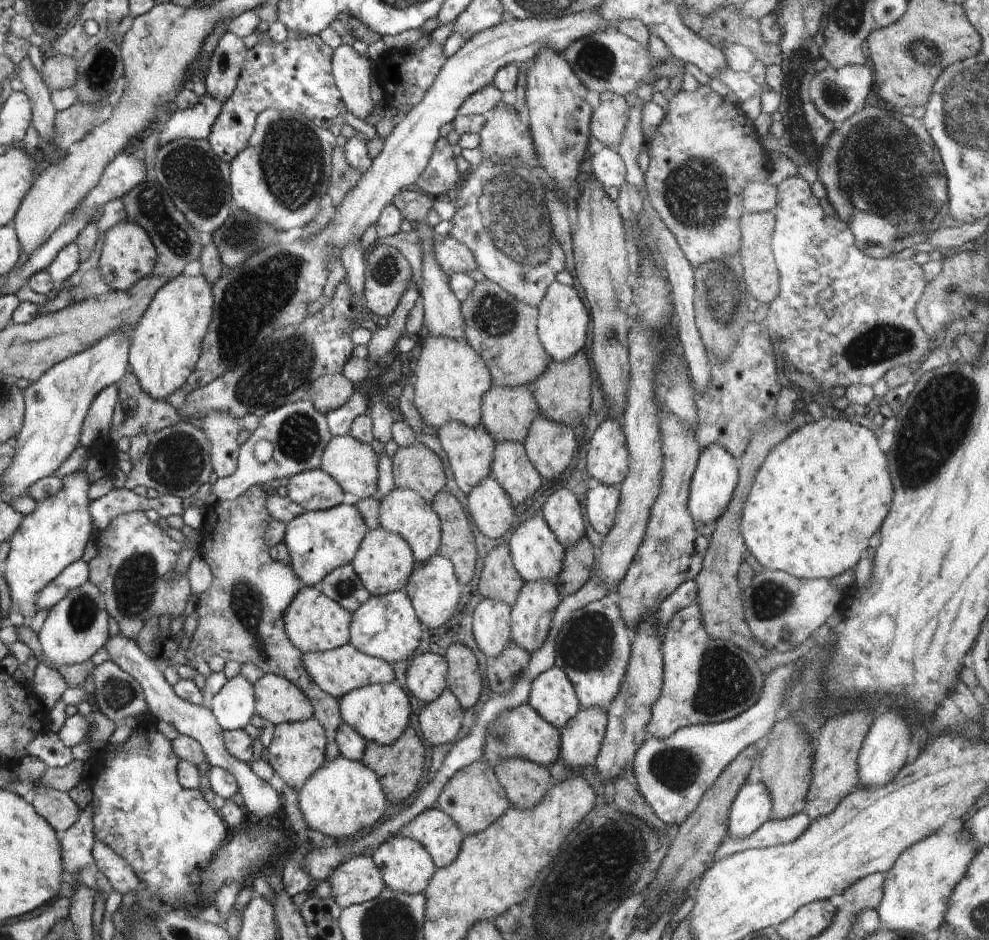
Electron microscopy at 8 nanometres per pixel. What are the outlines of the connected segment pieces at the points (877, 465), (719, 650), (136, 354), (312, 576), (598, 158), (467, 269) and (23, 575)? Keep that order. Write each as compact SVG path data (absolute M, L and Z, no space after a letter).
M824 416L818 421L812 420L801 424L788 438L776 444L776 447L772 448L770 454L766 456L760 470L758 470L754 477L750 492L744 503L740 522L740 534L742 534L747 550L764 568L770 568L773 571L784 571L794 576L794 578L804 578L804 580L806 578L808 580L812 580L812 578L836 578L838 574L842 574L846 570L852 570L870 549L868 540L880 530L892 506L893 494L892 480L890 480L888 472L888 460L886 460L884 453L880 451L876 435L874 435L871 429L863 427L858 423L852 423L846 418L838 417L833 419Z
M692 604L678 610L668 622L661 643L663 684L658 700L652 705L646 726L648 736L665 739L688 725L730 720L748 710L760 698L764 676L754 660L734 642L712 638L702 624L700 606Z
M180 274L169 279L154 295L151 306L132 331L131 348L128 348L129 370L154 400L166 400L179 391L196 368L202 354L202 340L213 317L213 306L212 286L200 275Z
M339 504L330 510L306 511L287 522L284 544L291 558L291 568L303 586L317 586L339 566L350 564L369 528L356 506Z
M604 147L601 152L591 156L588 166L592 174L603 186L621 186L626 182L626 168L620 154L610 147Z
M450 234L444 236L442 242L434 242L432 250L434 250L434 256L436 256L440 270L446 276L452 276L456 273L468 275L477 268L474 254L468 250L468 246L454 240Z
M84 467L61 479L62 490L56 496L36 502L33 512L22 516L18 530L8 541L10 552L6 559L4 580L22 615L36 610L36 596L44 586L51 584L67 566L82 559L92 534L91 500L88 498L91 483Z

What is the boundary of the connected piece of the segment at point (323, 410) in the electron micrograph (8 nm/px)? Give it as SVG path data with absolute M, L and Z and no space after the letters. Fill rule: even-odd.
M328 374L312 382L308 397L320 414L326 416L342 408L352 394L353 384L342 374Z

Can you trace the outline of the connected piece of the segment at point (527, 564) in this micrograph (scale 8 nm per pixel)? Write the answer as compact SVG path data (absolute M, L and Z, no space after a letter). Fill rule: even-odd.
M537 513L515 529L510 538L509 551L518 574L525 582L540 582L540 580L552 582L563 568L565 548L558 542L543 515Z

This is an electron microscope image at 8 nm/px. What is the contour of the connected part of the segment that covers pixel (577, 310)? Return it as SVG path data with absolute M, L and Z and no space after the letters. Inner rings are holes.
M554 281L554 284L548 286L548 290L546 290L537 309L537 335L540 344L546 350L546 354L552 358L552 361L566 362L574 354L578 354L580 350L584 349L590 313L573 285L564 285Z

